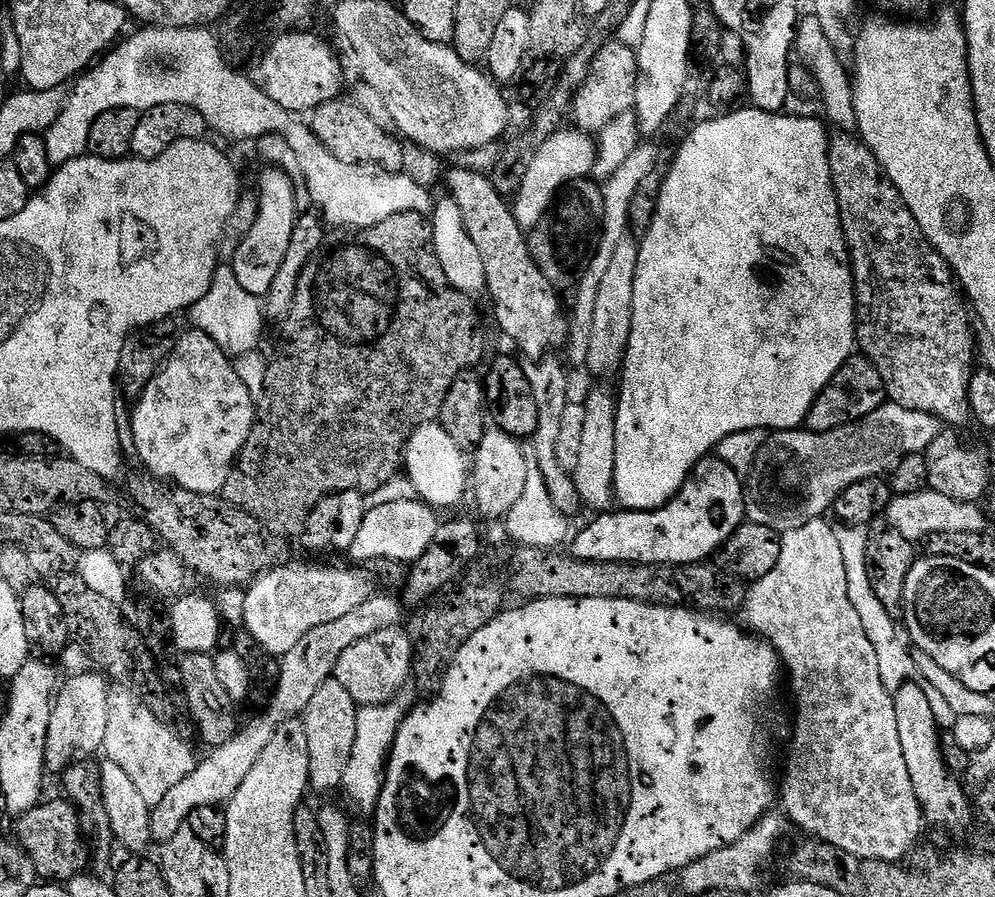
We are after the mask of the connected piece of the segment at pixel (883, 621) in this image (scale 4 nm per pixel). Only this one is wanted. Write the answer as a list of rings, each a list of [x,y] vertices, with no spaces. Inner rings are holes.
[[[853,528],[849,531],[850,538],[841,539],[843,562],[846,564],[847,593],[850,594],[850,602],[854,603],[854,610],[862,620],[863,629],[866,636],[870,638],[871,644],[875,648],[875,656],[879,662],[879,676],[882,678],[883,688],[893,694],[907,681],[917,681],[919,672],[917,670],[916,659],[906,652],[900,644],[898,632],[893,622],[893,615],[882,606],[882,602],[874,594],[873,588],[867,578],[867,568],[865,562],[866,552],[866,531],[863,528]]]

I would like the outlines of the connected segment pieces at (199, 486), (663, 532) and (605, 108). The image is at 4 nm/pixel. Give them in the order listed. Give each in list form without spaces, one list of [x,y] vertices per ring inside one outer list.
[[[188,330],[177,342],[166,364],[167,360],[131,409],[130,415],[136,430],[130,435],[130,442],[145,464],[143,467],[157,479],[198,495],[215,496],[223,493],[228,475],[240,459],[240,451],[246,446],[256,425],[257,401],[238,378],[233,361],[201,332]]]
[[[705,458],[696,465],[674,499],[653,512],[613,510],[597,515],[571,541],[571,555],[590,564],[638,564],[641,566],[679,566],[703,564],[715,557],[737,528],[745,523],[744,484],[730,468],[717,458]]]
[[[609,40],[600,45],[590,60],[589,74],[585,84],[577,90],[570,105],[573,125],[585,134],[598,134],[606,125],[625,117],[634,107],[637,86],[637,53],[622,40]]]

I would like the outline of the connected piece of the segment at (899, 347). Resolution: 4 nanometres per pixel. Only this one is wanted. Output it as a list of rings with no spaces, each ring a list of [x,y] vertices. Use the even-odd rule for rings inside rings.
[[[852,134],[833,135],[828,146],[828,161],[833,186],[840,184],[836,201],[844,200],[840,225],[848,224],[852,244],[856,244],[856,261],[851,265],[855,273],[856,338],[864,336],[863,344],[868,344],[868,351],[863,355],[872,352],[872,356],[876,356],[872,365],[880,364],[877,372],[879,375],[884,372],[880,377],[882,382],[888,380],[884,388],[892,388],[892,395],[887,399],[890,401],[896,396],[892,403],[900,400],[898,406],[908,404],[906,410],[929,412],[948,426],[969,423],[968,383],[974,371],[974,337],[970,316],[952,269],[935,248],[924,248],[924,244],[916,240],[912,224],[908,224],[904,212],[900,212],[896,192],[884,184],[884,170],[863,140]]]

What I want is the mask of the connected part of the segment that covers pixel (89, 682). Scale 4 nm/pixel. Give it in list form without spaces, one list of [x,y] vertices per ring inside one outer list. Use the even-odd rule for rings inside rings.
[[[89,671],[85,676],[76,674],[71,679],[65,679],[63,688],[56,693],[45,748],[45,766],[49,773],[59,773],[77,762],[87,761],[87,756],[103,749],[110,685],[103,675]]]

